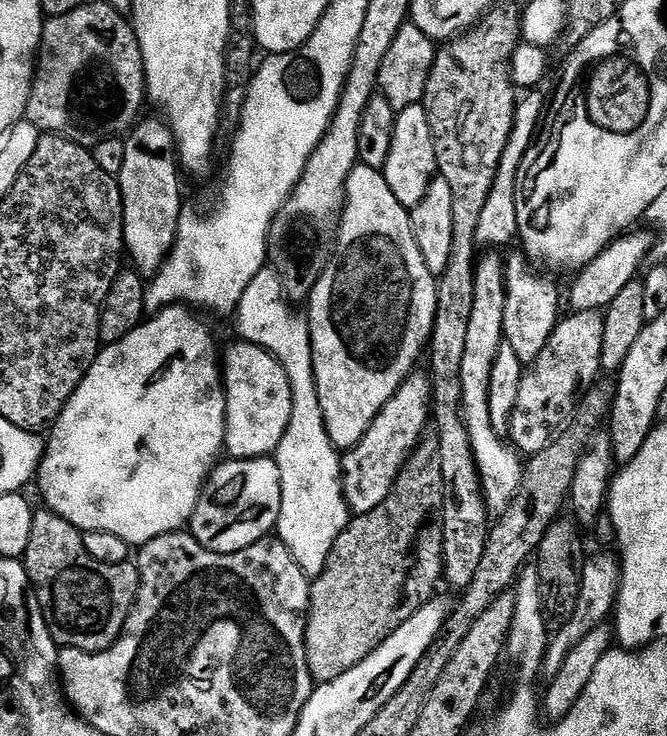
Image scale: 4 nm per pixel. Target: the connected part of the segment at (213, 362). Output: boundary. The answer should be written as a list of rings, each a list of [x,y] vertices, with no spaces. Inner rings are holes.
[[[188,306],[163,308],[161,312],[149,315],[134,331],[126,334],[126,338],[101,347],[96,361],[82,378],[78,390],[74,390],[74,394],[60,411],[59,418],[51,425],[52,437],[47,437],[46,440],[44,458],[40,461],[38,485],[40,484],[45,502],[52,507],[49,509],[55,515],[66,518],[66,522],[79,528],[81,533],[118,534],[118,538],[122,538],[122,542],[129,546],[143,546],[162,534],[181,531],[191,521],[204,485],[208,483],[209,476],[225,451],[224,438],[228,430],[228,393],[224,386],[222,352],[216,349],[216,336],[208,329],[207,322],[191,311],[195,312]]]

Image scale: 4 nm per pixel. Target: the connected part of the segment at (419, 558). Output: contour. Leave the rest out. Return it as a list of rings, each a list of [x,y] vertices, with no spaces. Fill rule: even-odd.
[[[429,427],[416,449],[409,454],[402,466],[386,502],[374,506],[370,514],[349,519],[348,525],[338,534],[334,550],[320,576],[311,581],[308,593],[308,625],[306,626],[306,662],[313,681],[325,684],[346,670],[354,670],[402,622],[406,622],[425,602],[433,599],[436,583],[441,583],[444,575],[444,526],[442,513],[446,499],[446,489],[442,478],[442,462],[438,454],[438,430]]]

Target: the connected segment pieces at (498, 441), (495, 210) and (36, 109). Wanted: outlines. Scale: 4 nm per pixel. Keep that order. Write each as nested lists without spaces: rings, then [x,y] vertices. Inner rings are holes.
[[[488,256],[485,260],[483,257],[477,263],[475,273],[474,314],[470,314],[470,331],[466,334],[466,354],[462,358],[462,415],[470,434],[476,469],[480,472],[480,485],[484,488],[484,502],[488,506],[489,513],[503,514],[512,507],[512,501],[516,499],[520,485],[524,483],[525,469],[522,460],[520,464],[519,458],[521,457],[514,451],[513,445],[506,442],[505,437],[494,430],[488,401],[490,374],[494,370],[494,362],[498,358],[500,345],[505,343],[504,264],[496,256]]]
[[[536,100],[519,101],[516,110],[516,122],[505,146],[504,153],[498,166],[498,174],[494,178],[494,186],[490,190],[490,198],[486,198],[486,206],[482,210],[482,218],[478,222],[477,245],[508,244],[518,236],[518,181],[520,179],[520,163],[526,150],[532,145],[538,125],[542,120],[542,104]]]
[[[90,2],[86,6],[78,6],[78,10],[70,10],[61,16],[49,16],[44,21],[42,38],[40,39],[40,51],[36,61],[36,71],[32,78],[32,89],[28,99],[28,111],[26,119],[30,121],[41,133],[54,136],[65,136],[67,140],[73,140],[75,144],[93,146],[103,140],[120,138],[132,131],[133,124],[124,124],[122,130],[118,124],[124,118],[124,108],[128,104],[126,100],[126,88],[130,88],[128,78],[122,76],[122,68],[114,68],[110,62],[102,60],[102,46],[106,42],[118,40],[112,30],[118,30],[118,34],[124,36],[124,44],[134,44],[136,29],[130,23],[129,17],[123,12],[114,10],[106,2]],[[96,24],[106,24],[106,28],[98,26],[98,38],[92,34]]]

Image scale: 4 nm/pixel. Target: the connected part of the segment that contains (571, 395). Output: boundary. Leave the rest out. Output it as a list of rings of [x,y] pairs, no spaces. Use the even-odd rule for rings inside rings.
[[[600,312],[565,315],[550,334],[542,354],[538,354],[536,361],[525,371],[508,423],[511,443],[521,453],[535,454],[546,450],[571,424],[582,394],[597,383],[599,376],[596,375],[601,375],[603,329],[604,318]]]

